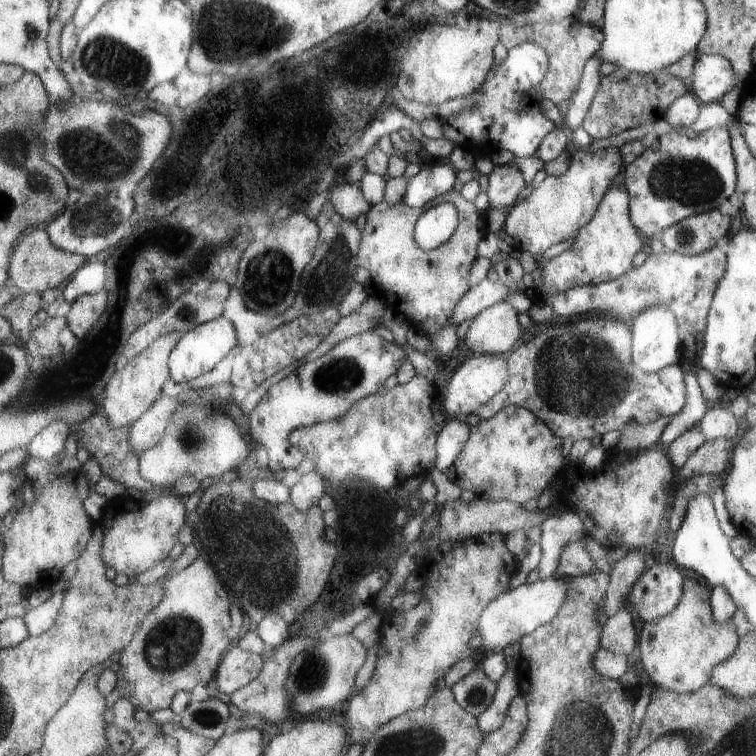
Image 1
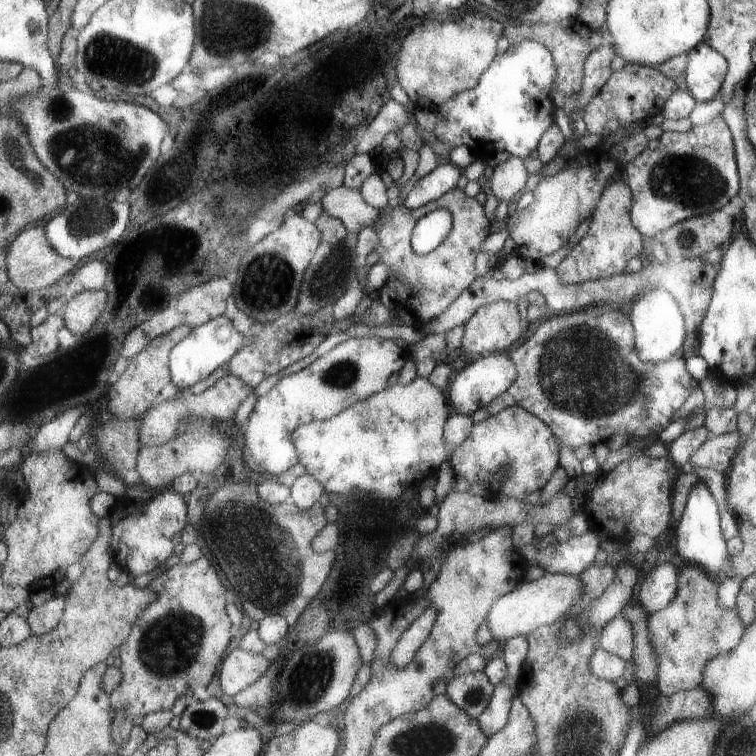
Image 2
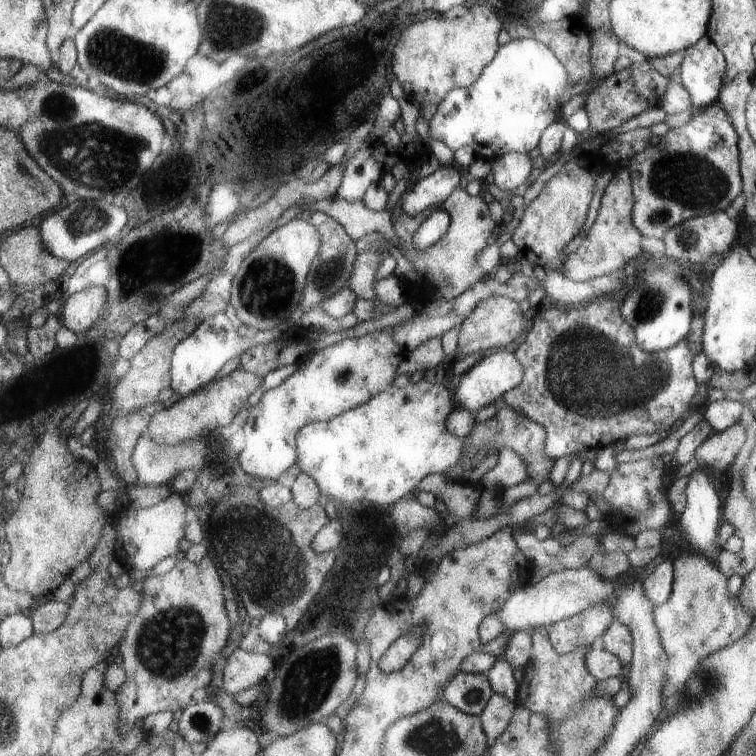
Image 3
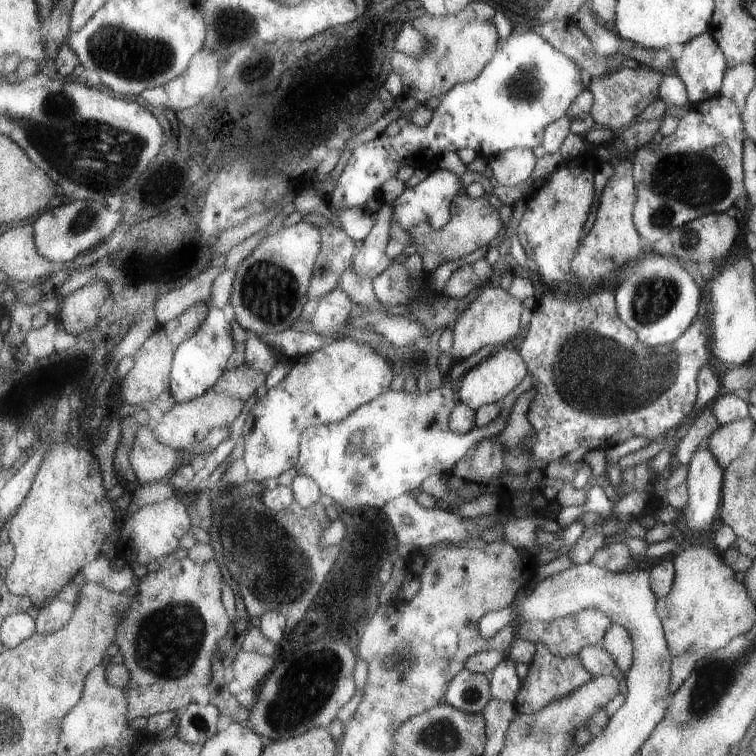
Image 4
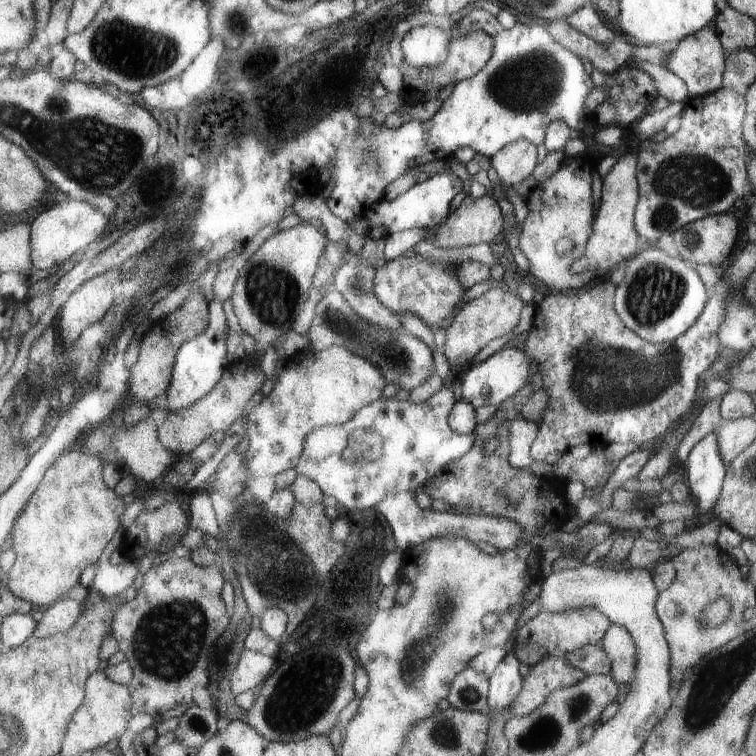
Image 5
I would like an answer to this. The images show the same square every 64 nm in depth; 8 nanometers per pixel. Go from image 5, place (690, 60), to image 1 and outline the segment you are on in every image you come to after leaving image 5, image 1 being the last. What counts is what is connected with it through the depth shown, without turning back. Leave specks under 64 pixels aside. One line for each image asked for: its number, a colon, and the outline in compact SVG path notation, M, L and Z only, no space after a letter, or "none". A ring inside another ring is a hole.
1: M697 54L695 72L689 84L691 84L691 94L699 98L699 104L711 104L711 102L721 102L721 98L729 90L741 90L745 86L745 80L741 80L735 74L729 60L721 56Z
2: M703 44L689 50L687 54L689 64L685 70L683 88L689 90L697 104L705 104L713 100L721 90L727 74L727 60L719 52Z
3: M707 36L683 50L683 62L677 80L689 92L693 106L709 106L717 100L725 78L725 56L711 44Z
4: M711 32L689 40L681 48L673 72L683 82L689 98L689 106L697 106L713 98L721 90L721 82L727 70L725 56L711 38Z

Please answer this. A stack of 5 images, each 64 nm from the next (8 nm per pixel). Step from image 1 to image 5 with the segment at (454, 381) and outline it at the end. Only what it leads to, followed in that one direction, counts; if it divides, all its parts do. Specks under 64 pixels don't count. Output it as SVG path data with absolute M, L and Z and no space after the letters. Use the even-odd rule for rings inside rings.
M511 344L503 346L489 360L485 360L481 364L471 364L465 372L461 372L461 392L463 392L461 400L473 404L475 408L479 408L483 404L495 404L497 408L505 406L505 402L515 398L527 386L527 380L531 374L531 364L533 364L533 360L525 354L525 350L513 348Z

